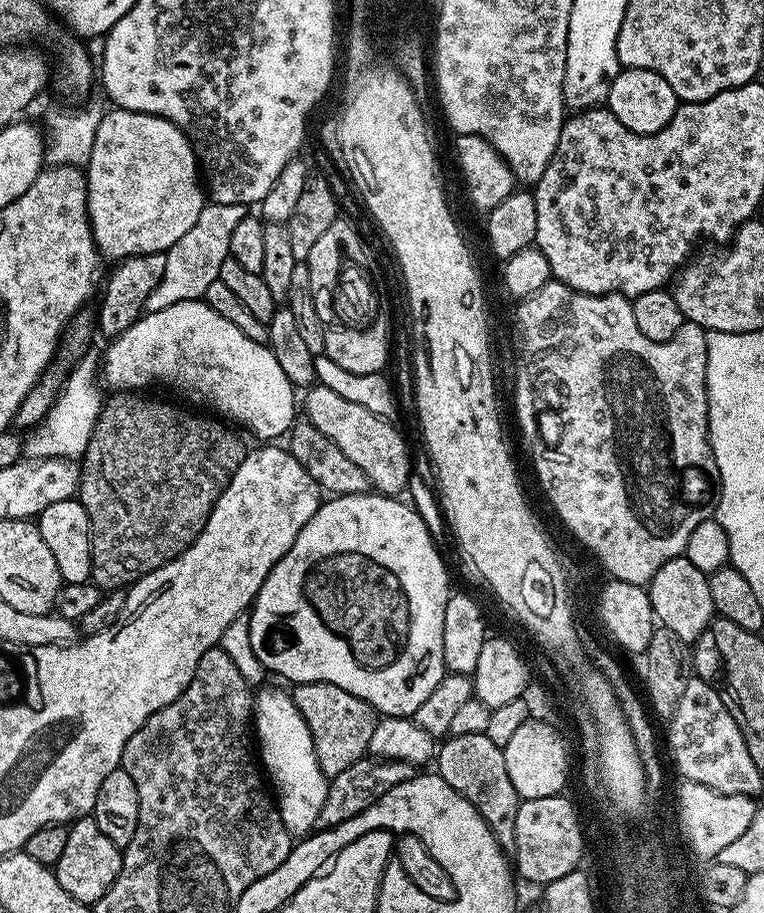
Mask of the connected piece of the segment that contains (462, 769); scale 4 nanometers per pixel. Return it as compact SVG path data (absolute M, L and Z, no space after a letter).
M483 732L456 735L447 737L439 745L436 752L437 762L437 775L478 809L483 820L490 826L491 832L495 834L496 841L505 855L515 855L514 827L521 798L508 776L504 749L495 746Z

